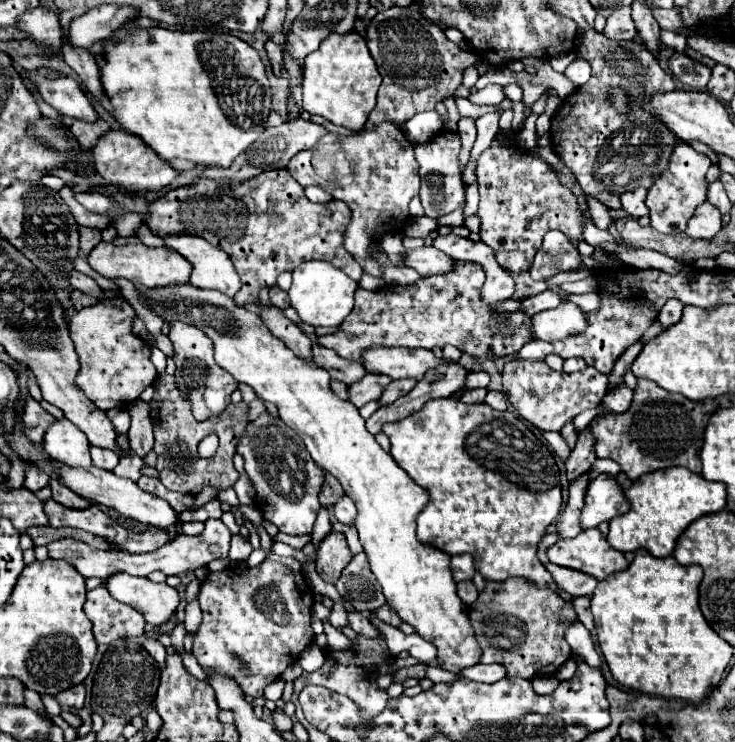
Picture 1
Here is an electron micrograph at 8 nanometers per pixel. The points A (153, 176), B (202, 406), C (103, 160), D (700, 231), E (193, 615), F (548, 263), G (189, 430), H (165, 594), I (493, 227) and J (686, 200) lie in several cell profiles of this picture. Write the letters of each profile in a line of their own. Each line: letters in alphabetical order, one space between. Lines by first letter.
A C
B
D
E
F
G
H
I
J

